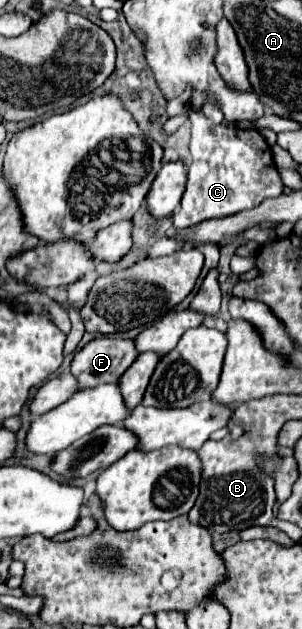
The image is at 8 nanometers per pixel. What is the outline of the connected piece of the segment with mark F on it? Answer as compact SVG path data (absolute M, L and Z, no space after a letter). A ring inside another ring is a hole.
M94 338L74 352L70 372L82 390L100 384L116 384L116 378L124 374L136 356L134 340Z

